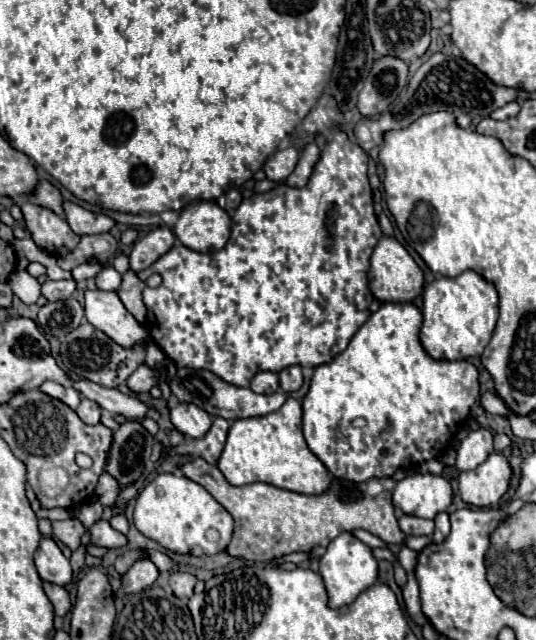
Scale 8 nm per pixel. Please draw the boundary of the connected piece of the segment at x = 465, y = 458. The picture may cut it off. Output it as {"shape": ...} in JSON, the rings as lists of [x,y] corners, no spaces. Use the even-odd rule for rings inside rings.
{"shape":[[[487,428],[473,430],[457,448],[457,470],[475,470],[493,452],[493,434]]]}

